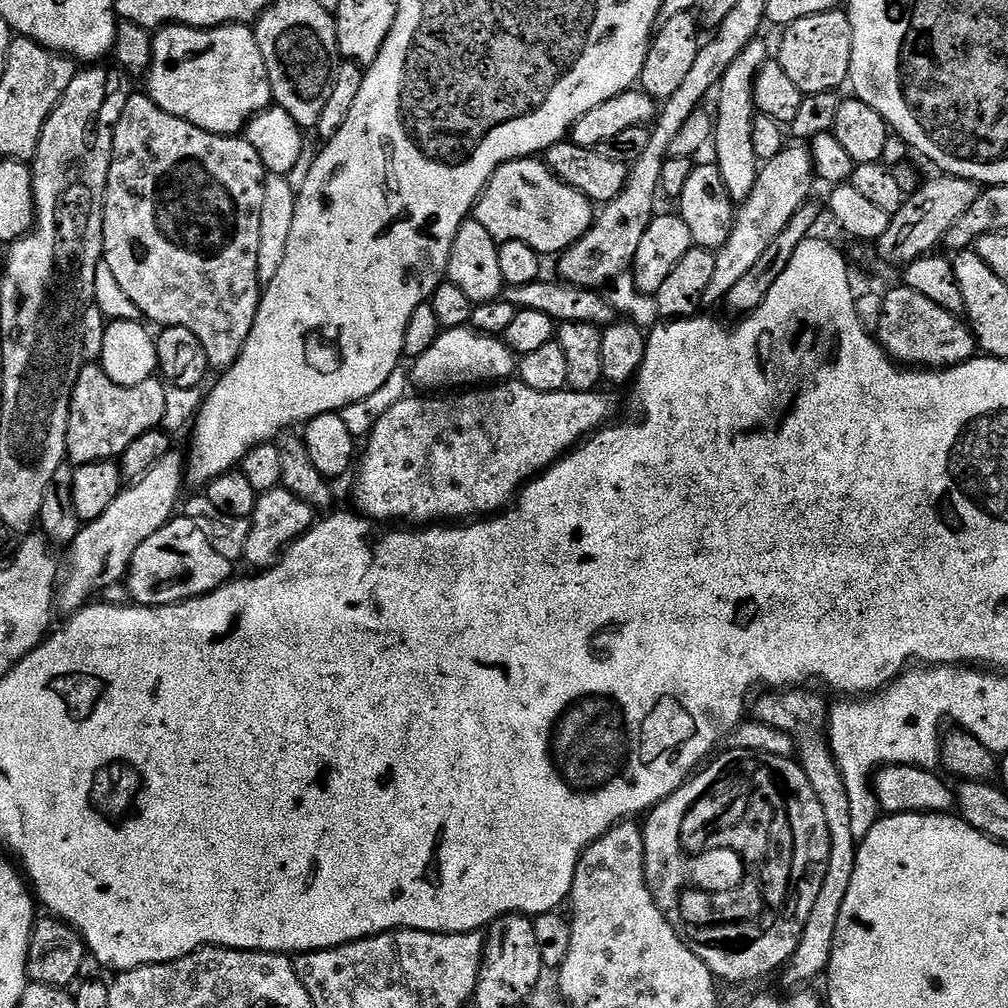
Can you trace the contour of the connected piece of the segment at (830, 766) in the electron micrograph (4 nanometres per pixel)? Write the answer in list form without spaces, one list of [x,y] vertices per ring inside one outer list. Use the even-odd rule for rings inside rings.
[[[776,690],[764,694],[756,704],[755,719],[766,726],[774,726],[791,736],[798,749],[798,763],[803,768],[810,786],[816,791],[818,802],[822,802],[822,814],[826,814],[826,826],[830,830],[830,858],[826,862],[826,878],[822,878],[822,890],[814,901],[814,910],[806,918],[798,950],[788,959],[782,975],[792,986],[804,986],[815,976],[823,977],[828,971],[830,954],[834,946],[834,930],[838,930],[838,914],[842,914],[842,902],[846,902],[846,890],[850,890],[850,878],[854,878],[858,841],[850,826],[850,794],[846,794],[846,782],[842,778],[836,759],[825,735],[828,726],[829,701],[824,701],[816,692],[808,690]]]

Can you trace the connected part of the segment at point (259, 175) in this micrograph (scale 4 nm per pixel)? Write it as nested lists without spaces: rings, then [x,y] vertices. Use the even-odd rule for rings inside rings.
[[[146,94],[129,95],[126,110],[122,110],[122,118],[118,118],[114,138],[112,139],[112,161],[108,185],[104,191],[104,258],[103,264],[110,266],[118,286],[134,306],[138,306],[141,317],[145,321],[153,320],[164,328],[185,328],[195,334],[198,342],[202,342],[202,350],[206,350],[209,369],[227,370],[238,362],[246,340],[250,338],[250,330],[254,326],[254,318],[258,314],[262,285],[258,278],[258,229],[262,227],[262,194],[264,193],[264,177],[266,169],[262,158],[258,158],[258,150],[250,146],[246,138],[240,136],[219,136],[206,130],[198,130],[190,122],[178,118],[174,114],[166,114]]]

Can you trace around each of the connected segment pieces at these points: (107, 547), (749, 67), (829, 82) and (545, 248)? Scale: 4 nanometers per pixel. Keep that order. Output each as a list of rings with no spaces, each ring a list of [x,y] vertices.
[[[179,450],[167,452],[146,474],[146,478],[121,487],[118,498],[106,506],[106,510],[98,518],[87,521],[81,527],[78,538],[70,546],[72,561],[66,564],[68,581],[63,581],[62,591],[58,596],[58,604],[68,614],[80,611],[93,599],[95,592],[103,588],[112,588],[123,581],[128,574],[128,567],[134,558],[134,550],[150,534],[158,534],[162,526],[177,515],[181,503],[180,491],[186,485],[186,456]]]
[[[763,39],[752,40],[746,46],[739,58],[727,68],[727,72],[721,80],[718,88],[718,110],[714,116],[713,149],[716,148],[716,163],[719,166],[723,181],[735,203],[744,202],[753,190],[757,180],[759,163],[754,154],[753,142],[753,118],[755,111],[755,82],[760,71],[769,61],[768,48],[762,42]]]
[[[837,10],[810,14],[798,18],[798,22],[783,29],[784,37],[780,40],[778,63],[787,76],[794,81],[794,86],[805,96],[835,92],[849,83],[848,71],[852,61],[852,27],[847,11]]]
[[[525,158],[523,160],[511,160],[498,170],[490,178],[490,182],[484,188],[484,192],[476,201],[474,219],[500,244],[506,242],[526,242],[541,257],[555,257],[568,251],[572,245],[584,237],[592,229],[594,223],[594,205],[587,200],[578,189],[561,180],[548,169],[547,163],[540,158]]]

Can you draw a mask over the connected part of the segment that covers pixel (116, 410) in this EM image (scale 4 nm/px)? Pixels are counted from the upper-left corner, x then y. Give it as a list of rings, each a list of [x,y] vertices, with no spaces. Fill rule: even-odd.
[[[85,363],[72,390],[67,459],[76,466],[99,460],[115,461],[134,438],[142,438],[142,434],[155,432],[163,425],[167,393],[163,379],[153,378],[138,386],[118,386],[118,382],[110,382],[99,363]]]

